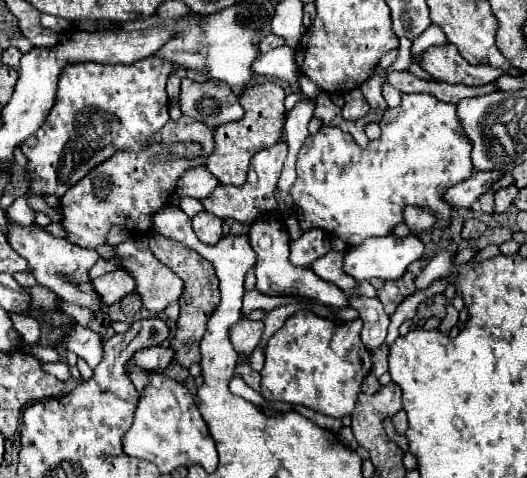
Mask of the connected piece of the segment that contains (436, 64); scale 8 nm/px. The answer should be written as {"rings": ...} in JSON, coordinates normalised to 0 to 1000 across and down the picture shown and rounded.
{"rings":[[[858,92],[816,96],[812,105],[805,105],[805,113],[797,117],[797,138],[831,172],[884,176],[884,180],[930,176],[937,163],[956,155],[956,146],[934,138],[888,134]]]}

